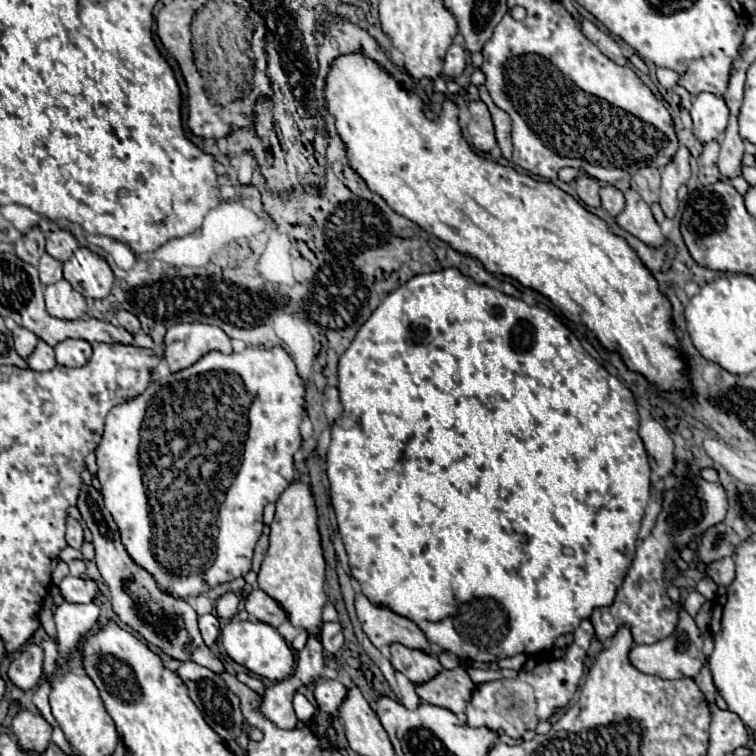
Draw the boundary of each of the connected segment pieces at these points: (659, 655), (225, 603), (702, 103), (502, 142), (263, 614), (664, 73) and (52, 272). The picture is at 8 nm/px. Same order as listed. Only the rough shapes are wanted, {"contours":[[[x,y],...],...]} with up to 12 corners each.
{"contours":[[[681,605],[675,631],[635,645],[629,663],[661,679],[695,677],[705,663],[703,637]],[[225,593],[217,599],[215,611],[221,619],[237,613],[239,597]],[[699,93],[691,103],[693,135],[705,143],[727,127],[723,97]],[[485,87],[481,101],[493,115],[497,143],[511,159],[511,117],[491,101]],[[253,587],[245,609],[273,627],[287,621],[285,611],[265,591]],[[657,69],[657,81],[665,89],[679,83],[679,73],[673,69]],[[51,255],[39,259],[39,279],[51,285],[63,279],[61,263]]]}

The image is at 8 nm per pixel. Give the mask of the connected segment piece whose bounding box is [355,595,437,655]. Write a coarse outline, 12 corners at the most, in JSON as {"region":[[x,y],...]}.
{"region":[[357,597],[359,623],[377,649],[401,643],[437,655],[413,621]]}

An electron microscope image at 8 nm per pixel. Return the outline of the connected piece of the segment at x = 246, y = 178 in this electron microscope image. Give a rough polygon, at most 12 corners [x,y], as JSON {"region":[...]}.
{"region":[[243,151],[237,161],[237,177],[251,183],[253,151]]}

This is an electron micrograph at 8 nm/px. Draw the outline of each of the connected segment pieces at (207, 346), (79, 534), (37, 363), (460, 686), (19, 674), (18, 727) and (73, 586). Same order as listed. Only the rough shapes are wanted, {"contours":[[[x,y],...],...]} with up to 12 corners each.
{"contours":[[[177,323],[165,335],[171,373],[231,339],[207,323]],[[67,519],[67,543],[73,549],[83,545],[83,527]],[[41,339],[25,361],[33,371],[57,365],[53,349]],[[465,663],[415,687],[421,701],[465,711],[475,683]],[[25,643],[9,679],[29,691],[43,675],[43,647]],[[19,711],[11,729],[23,753],[41,755],[53,729],[39,713]],[[67,575],[59,587],[71,603],[89,603],[99,591],[93,579]]]}

